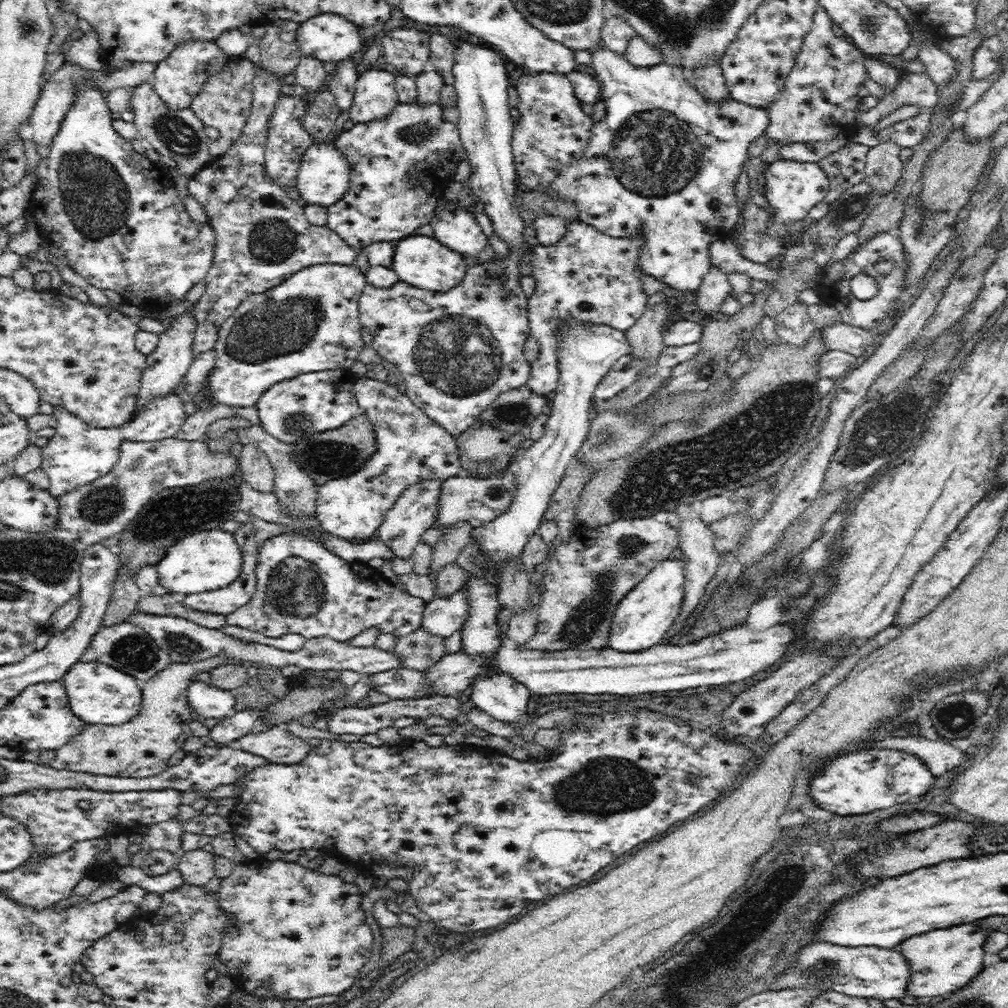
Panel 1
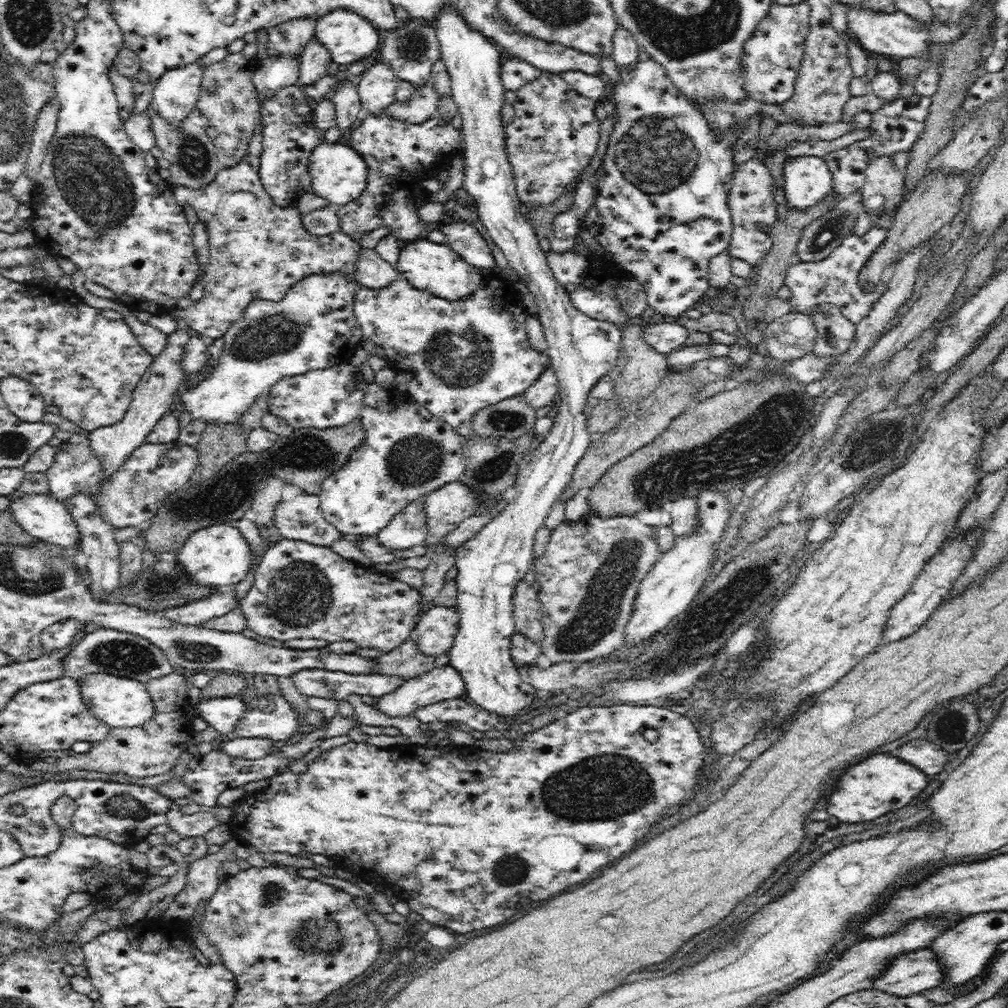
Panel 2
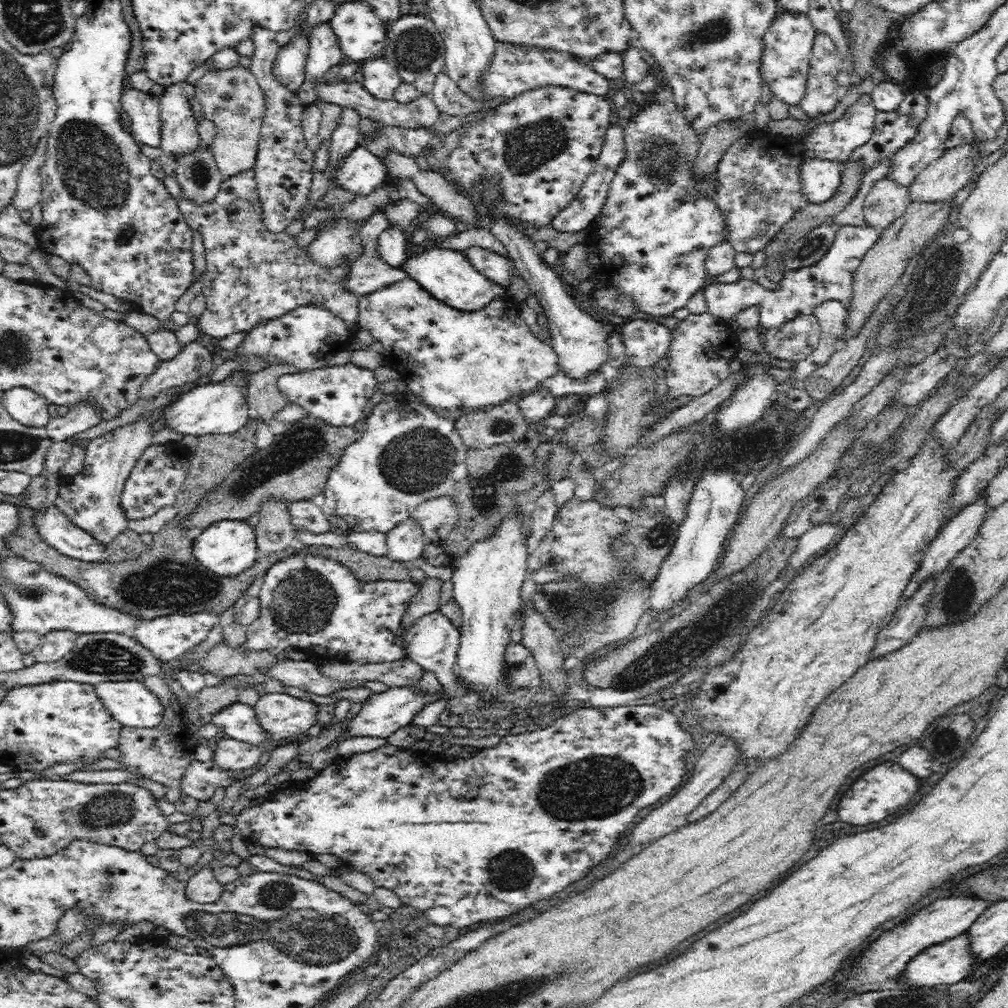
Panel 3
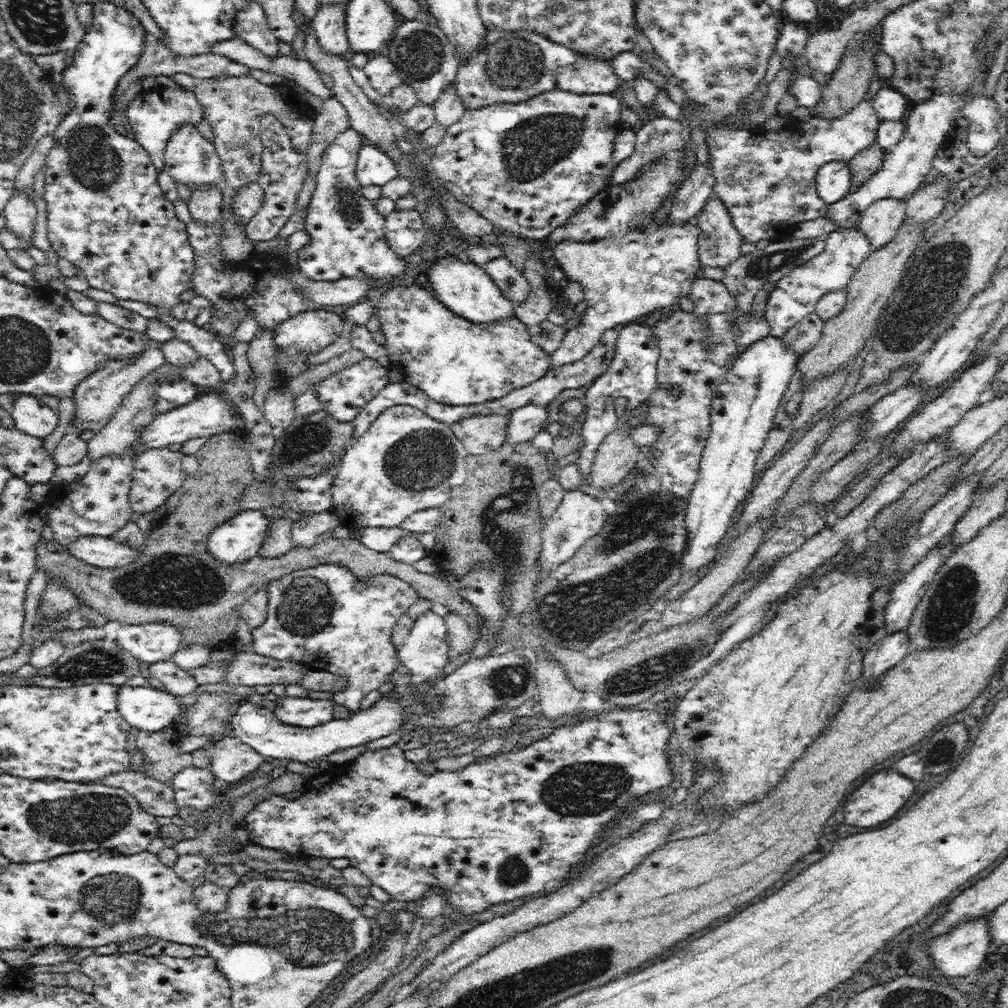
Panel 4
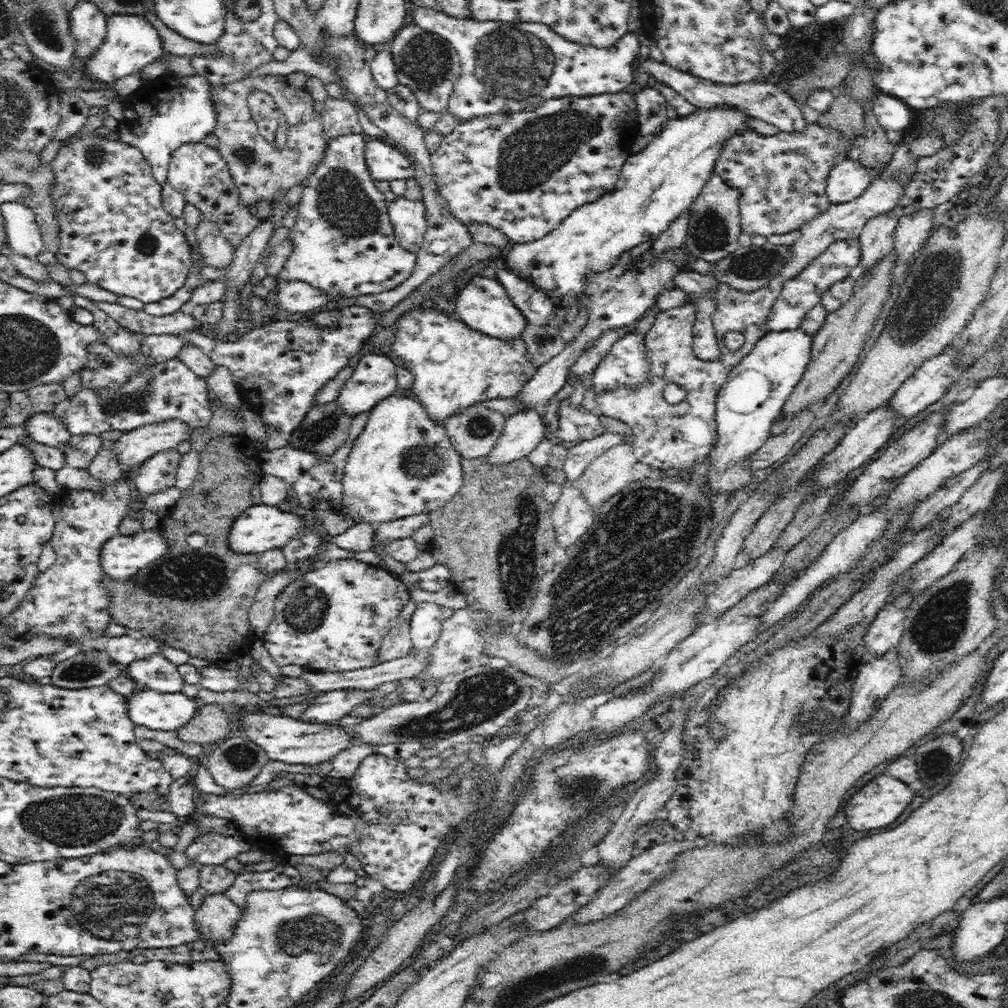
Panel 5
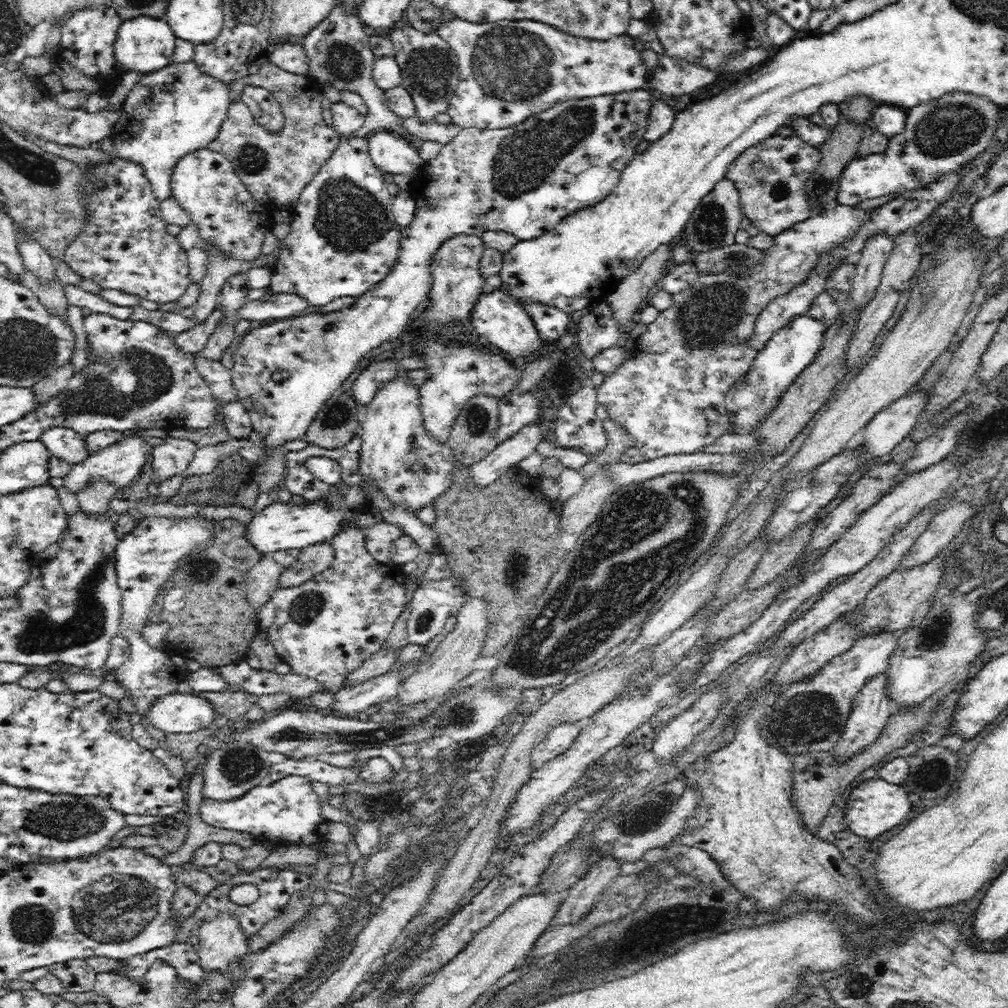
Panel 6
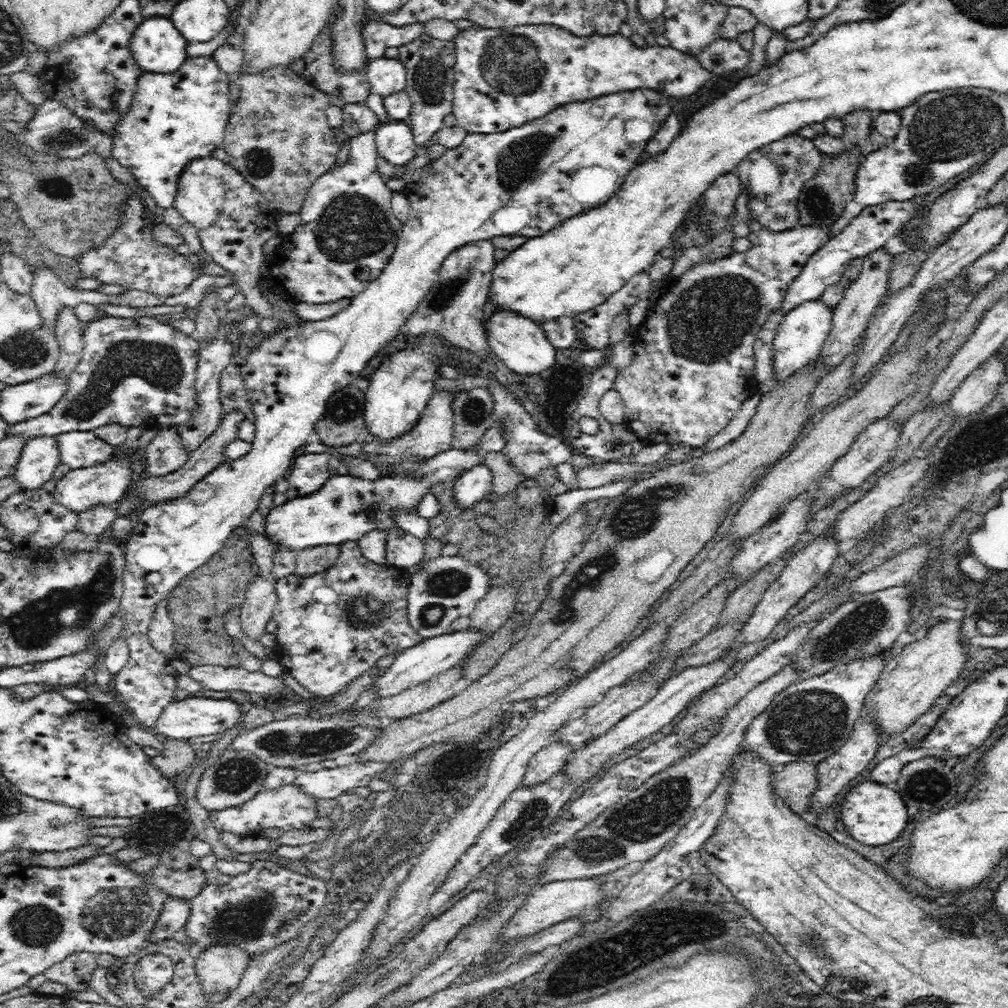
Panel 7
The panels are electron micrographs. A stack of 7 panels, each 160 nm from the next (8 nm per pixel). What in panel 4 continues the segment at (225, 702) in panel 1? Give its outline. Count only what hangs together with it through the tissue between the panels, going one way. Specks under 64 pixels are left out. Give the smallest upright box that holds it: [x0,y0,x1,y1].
[229,695,407,762]

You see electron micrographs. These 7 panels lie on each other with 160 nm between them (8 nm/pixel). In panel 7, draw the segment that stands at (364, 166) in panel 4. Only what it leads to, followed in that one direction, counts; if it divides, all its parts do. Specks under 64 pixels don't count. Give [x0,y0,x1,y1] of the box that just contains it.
[374,122,421,167]

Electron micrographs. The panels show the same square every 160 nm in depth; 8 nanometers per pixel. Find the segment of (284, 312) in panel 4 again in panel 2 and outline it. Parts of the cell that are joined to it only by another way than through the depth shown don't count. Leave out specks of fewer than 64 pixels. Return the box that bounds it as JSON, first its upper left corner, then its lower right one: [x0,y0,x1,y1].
[168,57,361,338]

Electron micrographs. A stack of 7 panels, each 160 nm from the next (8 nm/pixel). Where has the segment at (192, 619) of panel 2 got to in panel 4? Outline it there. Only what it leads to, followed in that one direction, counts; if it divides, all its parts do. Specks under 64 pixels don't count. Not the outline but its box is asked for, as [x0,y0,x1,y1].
[117,622,186,665]

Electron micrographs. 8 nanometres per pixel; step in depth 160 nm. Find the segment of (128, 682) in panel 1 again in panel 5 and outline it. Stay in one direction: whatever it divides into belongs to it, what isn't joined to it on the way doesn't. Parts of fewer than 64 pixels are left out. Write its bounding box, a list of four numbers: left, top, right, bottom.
[125,688,199,730]

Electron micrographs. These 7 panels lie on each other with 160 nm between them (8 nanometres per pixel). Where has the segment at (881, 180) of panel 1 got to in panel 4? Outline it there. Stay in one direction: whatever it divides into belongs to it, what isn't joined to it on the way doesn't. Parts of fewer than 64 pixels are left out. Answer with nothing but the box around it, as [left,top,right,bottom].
[858,197,907,248]

